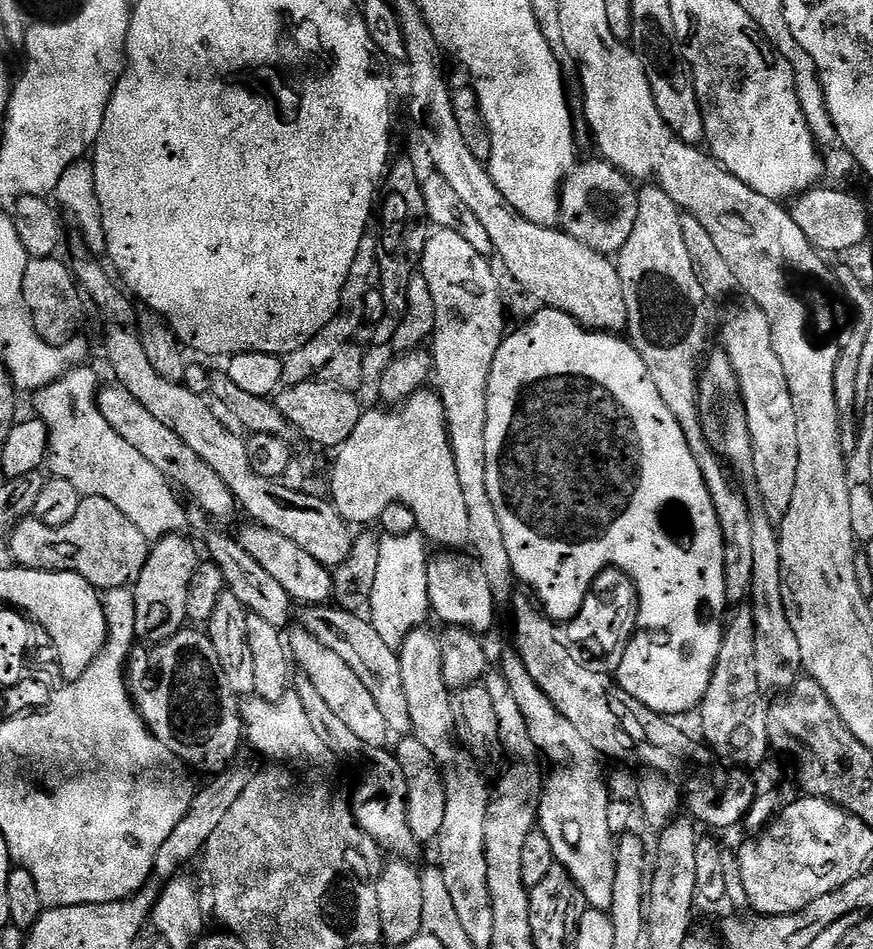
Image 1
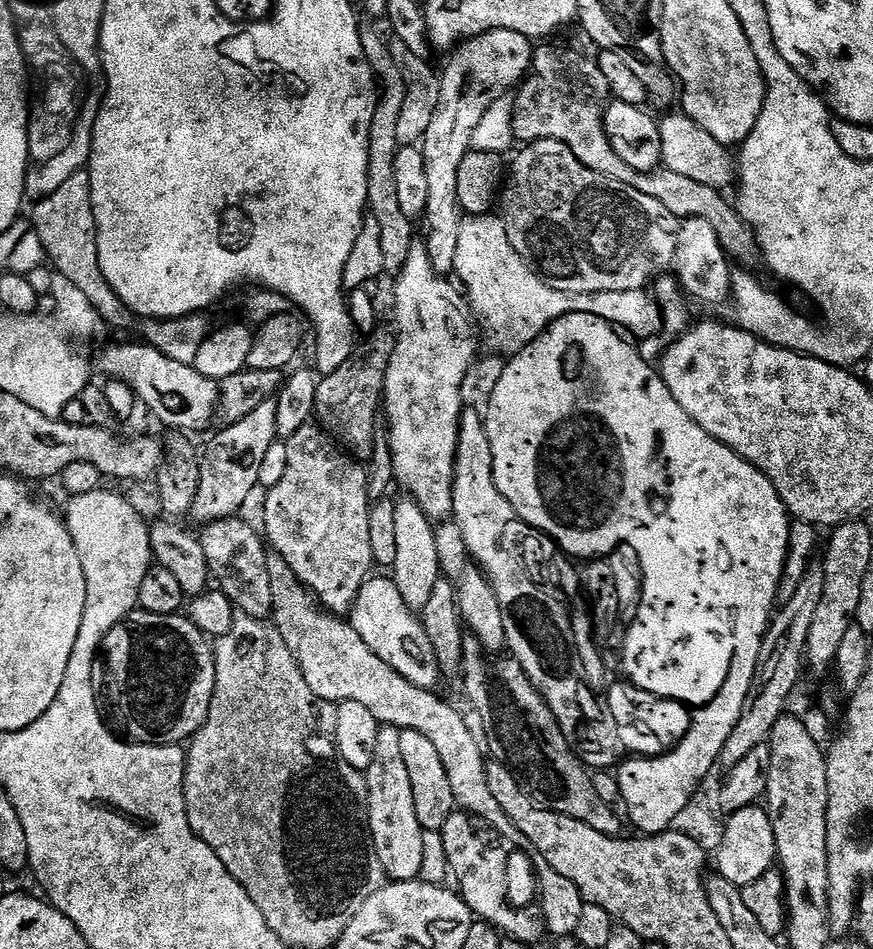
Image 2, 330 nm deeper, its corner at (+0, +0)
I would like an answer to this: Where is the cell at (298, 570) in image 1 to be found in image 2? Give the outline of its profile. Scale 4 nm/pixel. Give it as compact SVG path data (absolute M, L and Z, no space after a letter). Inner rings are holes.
M373 575L362 590L358 590L358 598L352 603L350 623L354 630L358 630L358 638L362 638L362 642L366 642L366 646L370 646L370 650L374 650L374 654L386 662L386 666L402 674L406 682L432 690L442 680L438 658L430 638L426 638L424 623L410 606L406 606L406 602L402 602L398 586L387 575Z

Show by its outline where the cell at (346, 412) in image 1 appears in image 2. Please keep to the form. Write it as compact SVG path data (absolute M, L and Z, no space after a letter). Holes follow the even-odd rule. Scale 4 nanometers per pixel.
M137 342L137 344L108 344L100 352L100 357L98 357L96 360L96 368L101 372L102 375L104 375L104 378L107 378L108 380L124 381L124 383L127 384L128 389L132 392L133 397L135 397L139 403L145 404L145 406L149 408L153 417L155 417L159 423L161 420L161 422L164 423L166 427L172 428L168 430L175 430L180 434L193 434L192 432L206 431L208 428L208 423L213 423L216 414L216 408L220 404L219 383L217 383L215 380L211 380L210 378L206 378L202 374L198 374L196 367L191 364L187 364L186 362L174 362L174 358L166 358L166 354L162 354L158 350L154 350L151 346L149 346L149 344L143 342Z

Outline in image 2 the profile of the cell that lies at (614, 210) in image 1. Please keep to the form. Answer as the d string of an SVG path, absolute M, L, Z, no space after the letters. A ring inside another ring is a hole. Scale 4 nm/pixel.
M537 140L521 148L524 149L517 154L516 161L513 164L511 161L510 171L502 188L502 200L504 196L502 219L514 250L518 250L520 257L536 271L536 275L545 280L554 290L569 292L572 296L588 296L591 292L644 290L657 279L658 274L673 267L681 217L670 214L670 210L666 210L666 206L662 206L658 198L650 198L650 194L642 194L642 190L634 190L634 186L626 186L626 182L618 182L606 174L598 174L598 170L590 170L590 166L583 164L560 140Z

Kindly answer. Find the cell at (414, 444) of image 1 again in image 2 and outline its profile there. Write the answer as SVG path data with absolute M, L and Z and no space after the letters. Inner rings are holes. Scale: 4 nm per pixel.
M414 242L410 246L410 252L406 254L406 264L402 270L394 277L396 284L396 328L400 333L394 336L392 345L392 357L388 360L388 369L384 379L384 395L382 397L382 415L388 420L389 444L393 454L393 474L395 483L404 487L407 495L416 505L419 506L428 519L433 522L447 521L452 514L452 503L454 502L454 462L456 461L456 451L458 450L458 426L460 425L460 414L462 411L462 401L460 388L469 375L468 367L472 364L472 355L476 352L476 340L472 337L472 324L474 325L474 313L461 289L455 283L451 284L451 279L445 278L441 273L430 266L430 254L426 254L426 246L423 242Z

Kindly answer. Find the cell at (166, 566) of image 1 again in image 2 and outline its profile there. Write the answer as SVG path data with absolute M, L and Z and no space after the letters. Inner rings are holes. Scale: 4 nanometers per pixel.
M275 399L266 400L258 406L251 414L240 419L238 422L225 425L220 432L203 448L200 456L200 476L198 486L198 496L191 507L189 517L199 525L207 525L220 519L235 517L238 511L251 496L253 490L259 487L260 479L259 467L262 466L263 459L270 446L277 441L277 404Z

